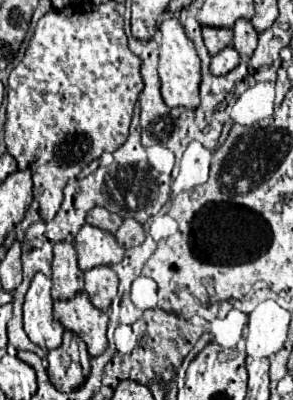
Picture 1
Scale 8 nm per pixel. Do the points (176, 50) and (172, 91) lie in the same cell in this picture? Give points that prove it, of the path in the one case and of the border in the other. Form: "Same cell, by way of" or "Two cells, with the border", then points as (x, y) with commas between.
Same cell, by way of (173, 71)

